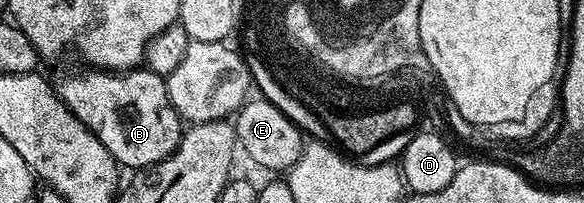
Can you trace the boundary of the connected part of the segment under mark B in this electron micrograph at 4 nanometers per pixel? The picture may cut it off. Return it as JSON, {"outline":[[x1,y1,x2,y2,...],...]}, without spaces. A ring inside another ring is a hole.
{"outline":[[84,68,81,74,68,74,58,82,58,93,60,98,106,144,106,152,114,156,121,167,143,168,150,164,158,164,166,160,178,148,182,133,182,119,178,112,170,104,168,95,168,84,166,78,158,75,147,68,125,70,123,72,109,72,99,68]]}

